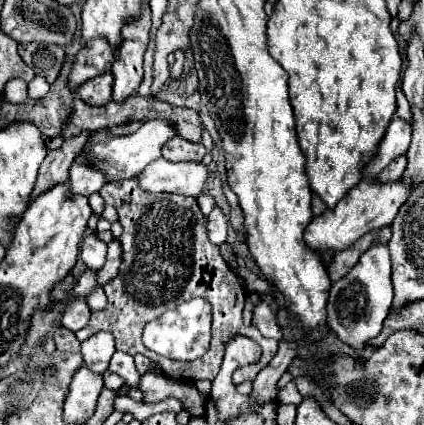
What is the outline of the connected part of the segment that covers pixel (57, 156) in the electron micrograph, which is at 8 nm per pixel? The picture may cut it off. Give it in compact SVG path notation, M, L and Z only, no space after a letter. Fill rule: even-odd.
M83 131L71 139L65 139L65 143L59 149L47 153L47 157L39 169L35 189L31 191L31 201L35 201L49 187L55 187L57 183L67 181L67 171L69 171L73 159L81 153L87 139L89 139L89 131Z

